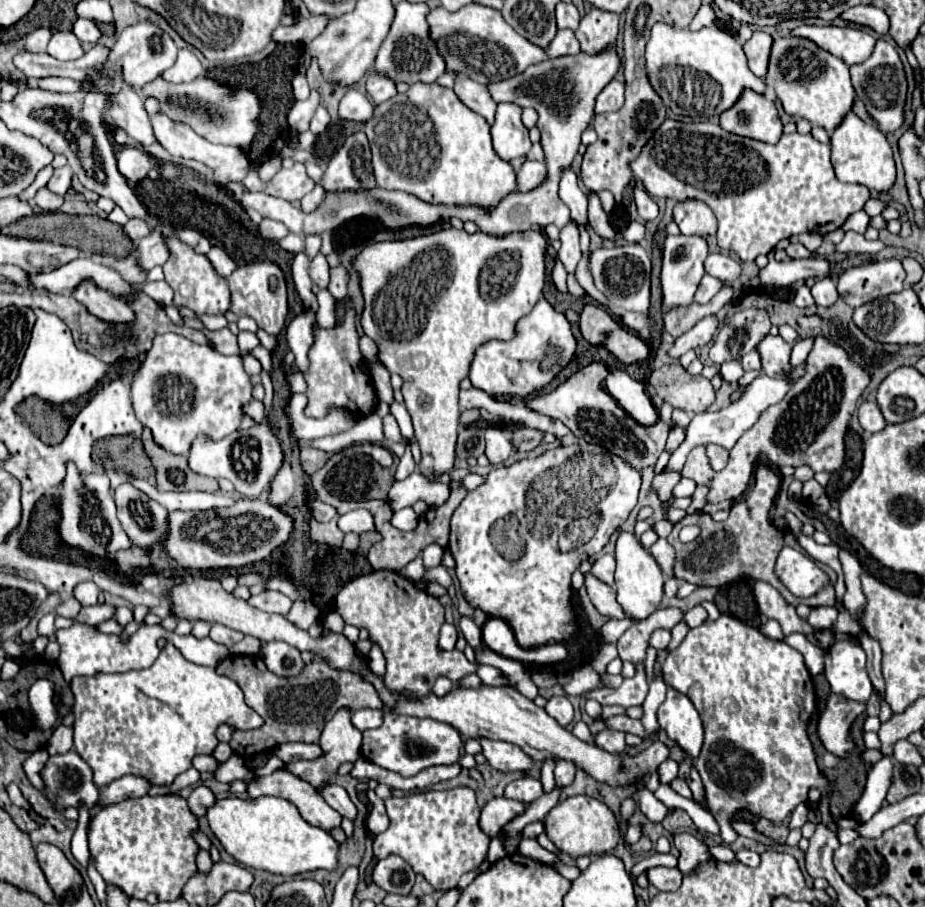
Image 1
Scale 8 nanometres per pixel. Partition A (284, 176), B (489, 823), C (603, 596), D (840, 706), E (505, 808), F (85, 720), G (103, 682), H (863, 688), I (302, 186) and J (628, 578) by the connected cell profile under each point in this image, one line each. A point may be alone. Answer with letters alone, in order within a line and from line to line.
A I
B E
C
D
F G
H
J

